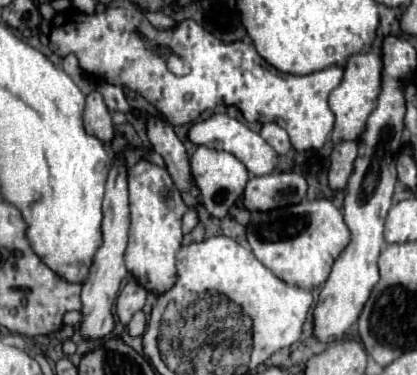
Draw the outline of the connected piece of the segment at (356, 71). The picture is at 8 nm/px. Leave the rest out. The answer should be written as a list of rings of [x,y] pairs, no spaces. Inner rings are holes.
[[[368,52],[368,54],[354,54],[348,58],[348,64],[344,68],[344,78],[338,84],[338,88],[332,90],[330,94],[330,108],[336,114],[336,126],[332,132],[334,144],[346,142],[346,140],[356,140],[364,128],[370,112],[376,108],[378,94],[382,92],[382,58],[380,54]],[[354,132],[354,134],[352,134]]]

